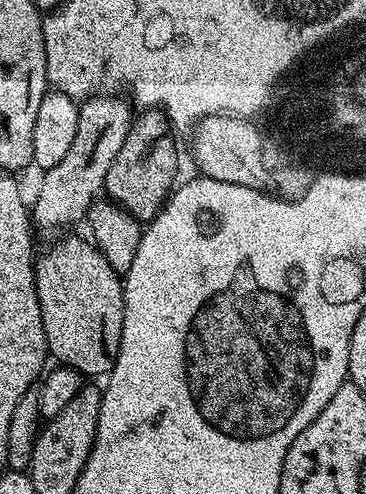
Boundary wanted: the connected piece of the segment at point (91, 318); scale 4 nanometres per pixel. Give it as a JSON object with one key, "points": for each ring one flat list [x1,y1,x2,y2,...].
{"points":[[67,237,52,249,38,254,35,263,35,290,37,303,41,303,41,319,45,327,47,351,60,366,76,369,87,379,99,379,110,373,121,347,123,326,123,283,120,274,109,267,105,255,90,240]]}

